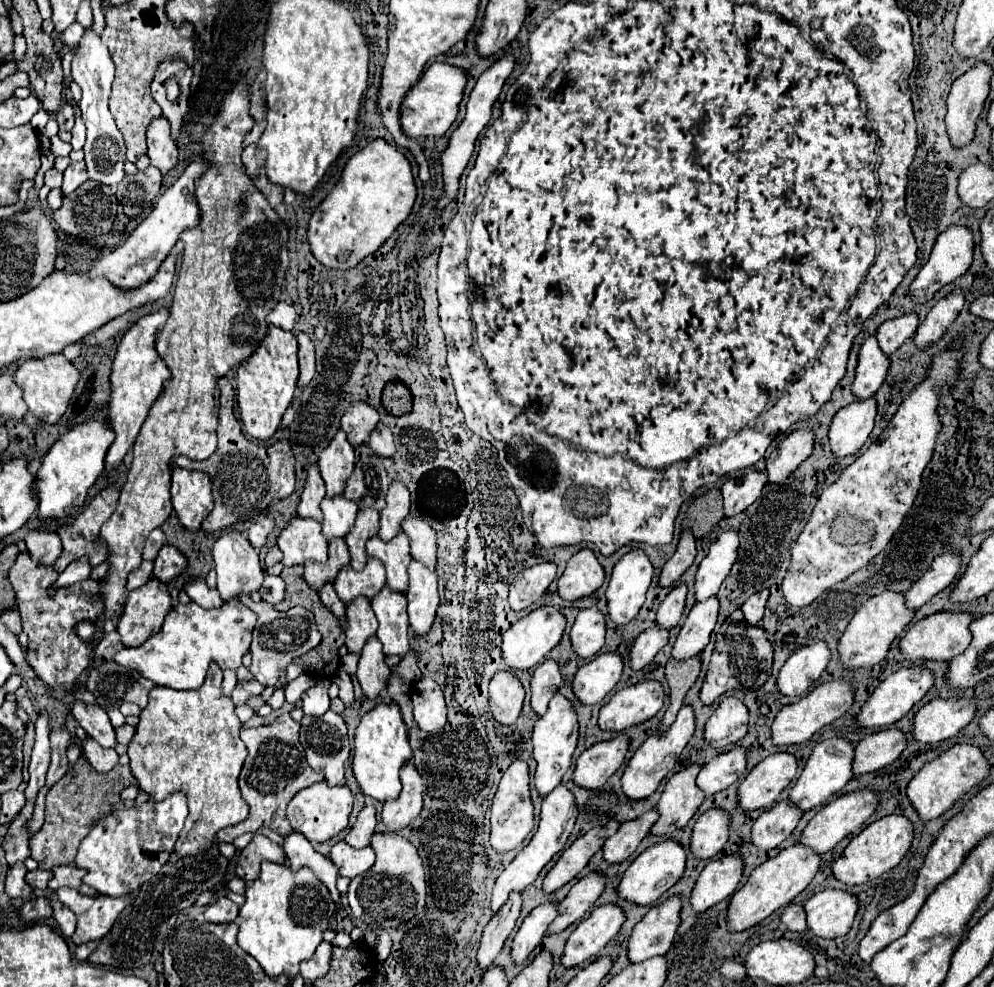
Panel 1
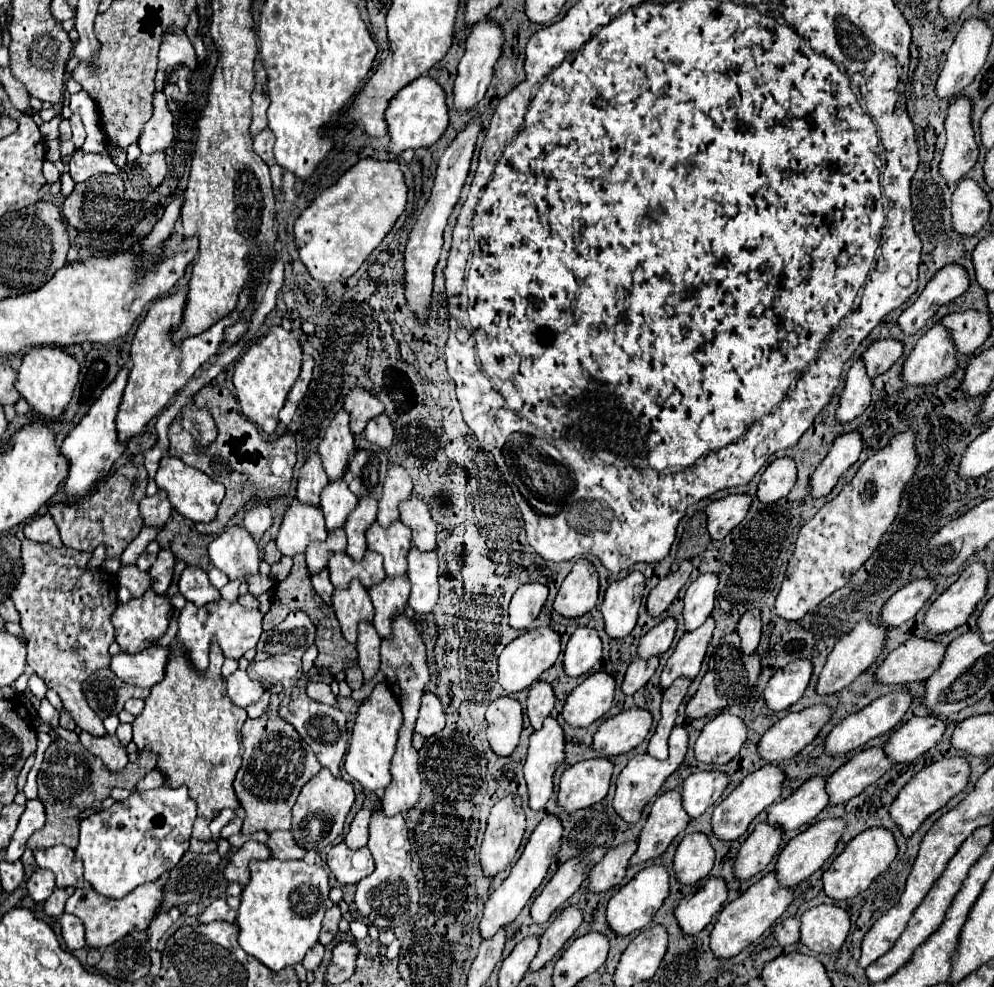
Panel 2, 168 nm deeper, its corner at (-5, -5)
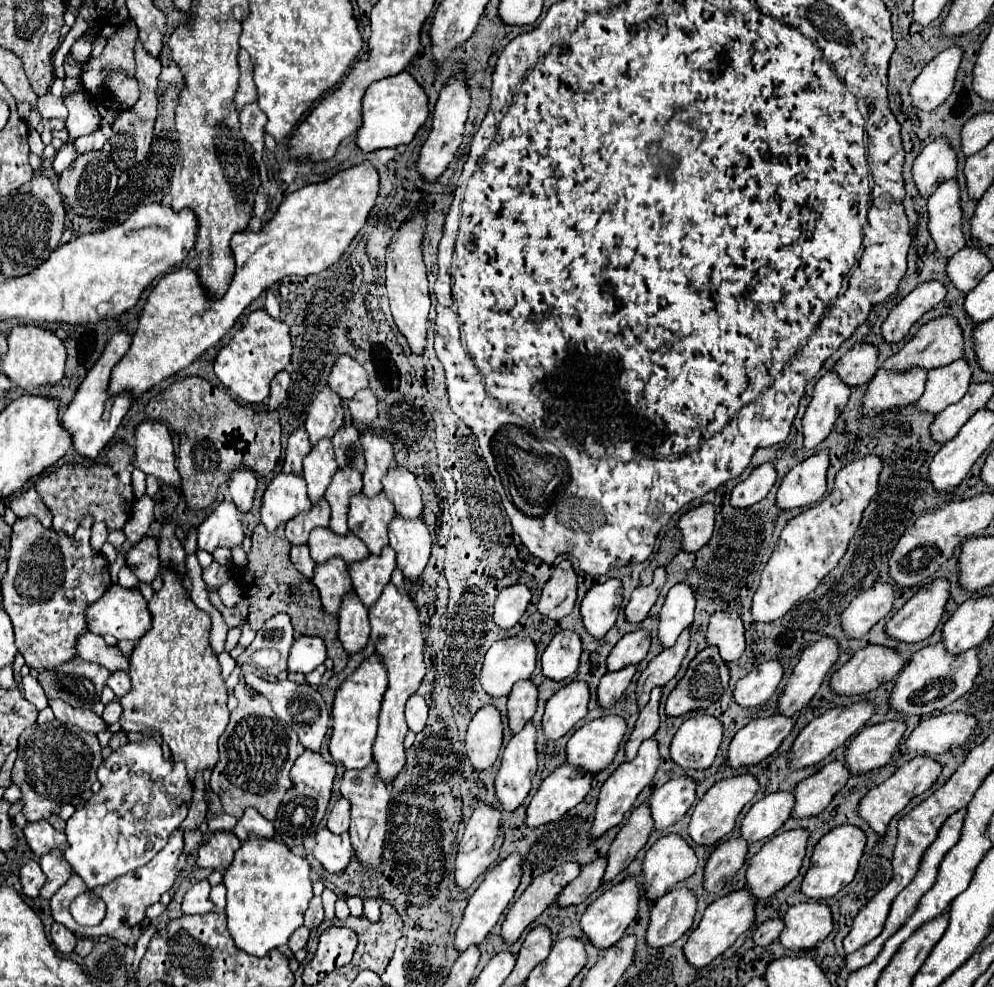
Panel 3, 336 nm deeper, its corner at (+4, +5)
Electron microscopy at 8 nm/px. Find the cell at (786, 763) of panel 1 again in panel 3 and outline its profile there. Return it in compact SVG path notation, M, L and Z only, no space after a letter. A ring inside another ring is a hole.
M736 775L724 781L714 783L706 795L696 803L692 817L690 817L690 825L688 825L688 835L696 845L716 845L726 833L730 833L734 829L736 817L740 815L742 807L756 795L758 791L758 781L754 775Z

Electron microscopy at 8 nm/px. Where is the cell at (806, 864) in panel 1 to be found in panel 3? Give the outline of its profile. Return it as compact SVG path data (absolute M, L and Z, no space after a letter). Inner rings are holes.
M748 889L732 891L730 895L716 899L712 905L708 905L700 925L696 927L696 931L690 933L688 943L684 945L686 961L696 969L708 965L718 955L722 955L736 941L736 937L740 937L744 931L748 931L752 923L754 923L754 899Z

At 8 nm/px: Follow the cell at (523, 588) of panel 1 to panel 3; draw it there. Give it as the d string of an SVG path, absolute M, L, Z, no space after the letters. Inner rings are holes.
M512 585L502 589L494 601L494 623L504 631L512 629L524 615L530 597L532 595L526 585Z

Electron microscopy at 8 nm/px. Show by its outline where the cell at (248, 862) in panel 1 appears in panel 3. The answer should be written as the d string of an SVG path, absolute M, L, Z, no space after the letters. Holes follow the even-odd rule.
M212 833L206 843L198 847L196 863L204 869L214 869L224 873L228 865L232 863L232 857L236 849L240 847L240 839L234 833Z

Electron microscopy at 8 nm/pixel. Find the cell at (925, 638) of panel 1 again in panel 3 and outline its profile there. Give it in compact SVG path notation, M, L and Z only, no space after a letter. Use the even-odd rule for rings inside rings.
M868 645L856 651L852 659L830 677L830 689L844 697L864 695L878 685L892 681L904 665L906 661L896 651L880 645Z

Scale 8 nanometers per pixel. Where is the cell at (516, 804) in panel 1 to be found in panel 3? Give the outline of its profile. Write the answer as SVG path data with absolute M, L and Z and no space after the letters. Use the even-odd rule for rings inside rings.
M482 805L478 807L470 821L466 823L462 841L458 843L458 851L456 851L456 869L454 869L454 877L456 877L456 885L460 889L468 889L478 875L482 875L496 859L498 859L498 851L500 845L504 841L504 831L500 827L500 811L496 811L494 807Z

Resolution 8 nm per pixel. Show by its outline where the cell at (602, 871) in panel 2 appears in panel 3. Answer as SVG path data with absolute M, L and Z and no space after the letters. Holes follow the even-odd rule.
M600 857L592 861L592 865L584 865L580 869L580 875L562 889L558 895L558 905L560 907L570 907L570 905L580 905L588 899L590 893L594 893L600 887L602 875L606 869L606 859Z

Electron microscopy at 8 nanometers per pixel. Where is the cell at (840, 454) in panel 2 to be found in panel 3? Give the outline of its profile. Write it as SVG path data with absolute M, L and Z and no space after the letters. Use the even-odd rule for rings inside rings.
M826 451L812 455L800 465L792 467L778 487L776 507L786 511L820 501L820 497L826 491L826 469L828 469Z

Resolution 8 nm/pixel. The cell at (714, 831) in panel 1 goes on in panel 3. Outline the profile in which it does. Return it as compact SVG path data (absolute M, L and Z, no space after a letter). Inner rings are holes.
M666 835L658 839L646 853L642 863L642 885L646 889L648 903L656 903L678 881L690 877L696 871L696 855L692 847L678 835Z

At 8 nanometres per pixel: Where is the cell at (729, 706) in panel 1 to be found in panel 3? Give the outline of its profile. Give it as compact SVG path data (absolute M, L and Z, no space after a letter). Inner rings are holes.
M694 715L676 731L670 743L670 759L682 769L708 769L720 743L722 723L708 715Z

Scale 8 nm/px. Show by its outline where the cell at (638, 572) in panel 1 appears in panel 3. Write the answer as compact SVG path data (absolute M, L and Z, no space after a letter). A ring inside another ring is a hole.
M608 579L606 583L596 583L580 603L580 615L584 629L594 637L602 639L614 625L620 611L622 583L618 579Z

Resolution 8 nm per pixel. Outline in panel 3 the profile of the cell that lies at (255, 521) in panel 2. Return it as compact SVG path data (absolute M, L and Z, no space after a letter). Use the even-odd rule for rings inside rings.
M236 469L230 475L228 489L236 507L246 513L252 507L254 491L256 491L256 475L250 469Z

